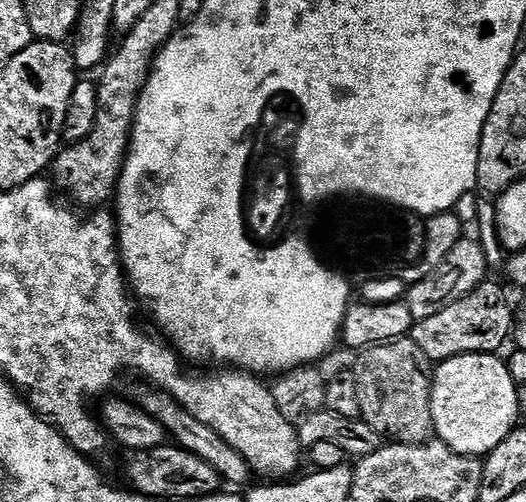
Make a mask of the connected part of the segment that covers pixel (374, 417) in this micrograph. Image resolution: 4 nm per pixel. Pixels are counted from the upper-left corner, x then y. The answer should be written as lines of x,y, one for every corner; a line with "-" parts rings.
412,337
392,339
390,343
380,343
374,347
364,348
360,352
357,364
351,368
351,374
359,393
359,409
361,418
371,425
386,440
395,443
428,443
434,434
431,417
431,364
428,357
415,345

